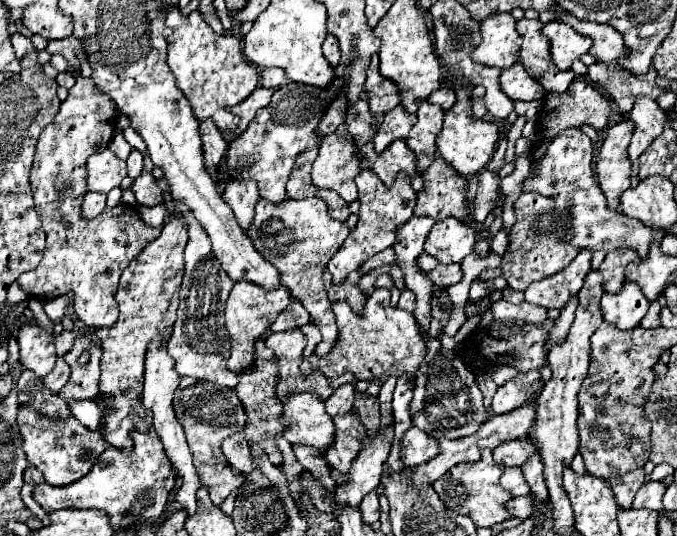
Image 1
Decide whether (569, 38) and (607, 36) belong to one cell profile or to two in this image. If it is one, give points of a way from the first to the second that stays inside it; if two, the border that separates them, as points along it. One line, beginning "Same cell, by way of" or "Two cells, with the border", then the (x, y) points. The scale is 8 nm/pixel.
Two cells, with the border (561, 21), (565, 22), (566, 24), (569, 24), (570, 26), (573, 26), (580, 34), (583, 34), (588, 38), (592, 38), (593, 44), (589, 52)

